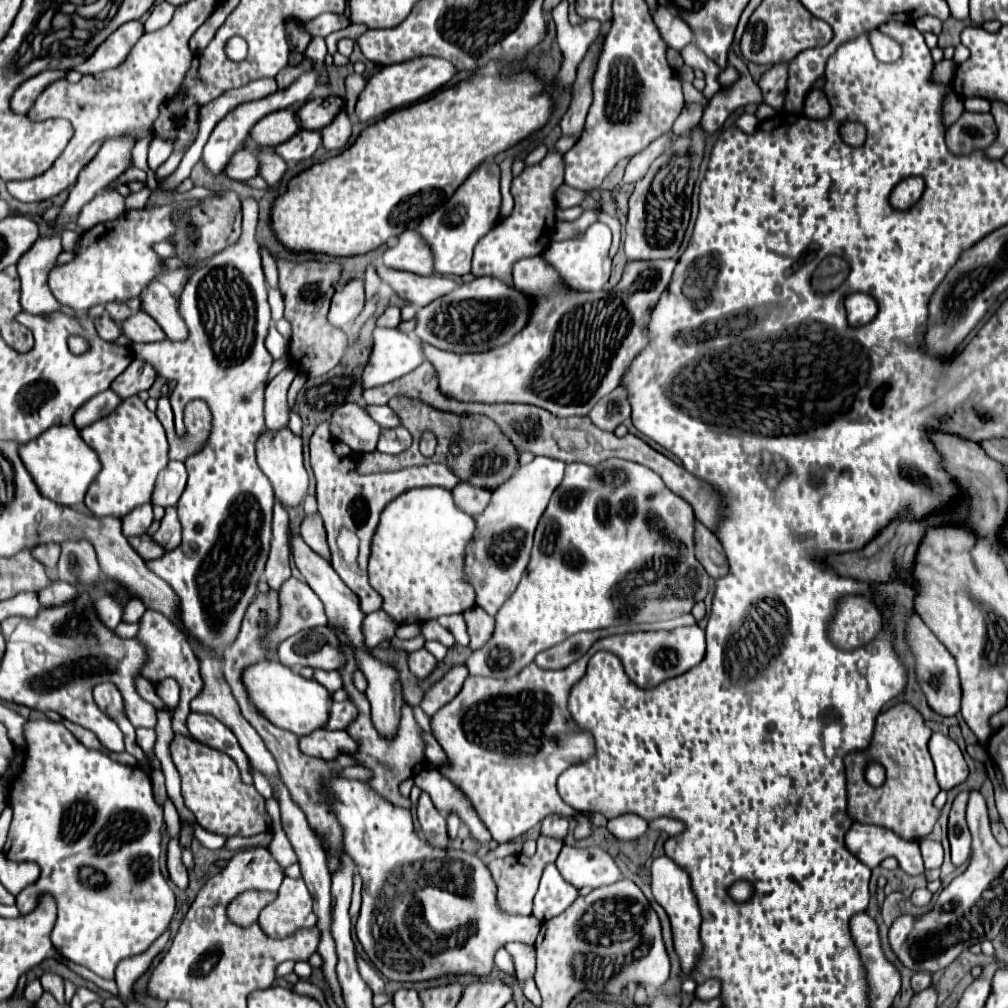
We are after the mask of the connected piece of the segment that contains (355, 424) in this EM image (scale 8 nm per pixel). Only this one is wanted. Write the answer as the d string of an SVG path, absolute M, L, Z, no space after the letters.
M343 404L331 416L331 436L355 452L373 452L381 426L369 418L365 406Z

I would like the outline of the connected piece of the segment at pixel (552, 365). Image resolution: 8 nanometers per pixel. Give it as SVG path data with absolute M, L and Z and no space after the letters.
M543 256L523 258L513 266L513 280L519 292L527 294L531 300L531 314L527 326L513 336L511 342L497 346L487 352L455 354L439 350L435 346L423 344L425 358L433 364L441 394L455 398L459 402L521 402L533 404L549 410L559 418L567 416L587 416L589 410L611 390L619 386L619 378L625 374L631 358L647 346L647 322L649 314L667 288L675 260L627 260L623 276L611 290L599 292L579 292L571 290L559 276L559 272L545 262Z

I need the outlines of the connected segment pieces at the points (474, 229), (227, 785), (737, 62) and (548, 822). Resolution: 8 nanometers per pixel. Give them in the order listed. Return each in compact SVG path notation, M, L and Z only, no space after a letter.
M483 162L455 190L455 194L445 202L445 206L423 218L419 226L419 234L433 248L435 270L439 274L455 274L455 276L469 274L473 248L493 228L495 220L499 218L499 210L501 210L499 166L495 162Z
M177 734L171 742L171 760L181 776L181 794L185 806L193 812L201 828L221 836L255 836L271 828L265 798L253 786L241 780L239 766L231 756L189 736Z
M731 52L729 64L735 66L735 70L739 72L739 80L729 84L725 90L717 92L709 100L709 106L705 108L705 114L701 118L701 128L707 134L717 132L735 108L745 106L749 102L755 102L755 104L763 102L761 94L759 94L759 86L753 82L753 78L747 70L747 64L735 52Z
M547 816L541 822L541 834L563 840L567 836L567 826L569 826L567 818L563 818L563 816Z

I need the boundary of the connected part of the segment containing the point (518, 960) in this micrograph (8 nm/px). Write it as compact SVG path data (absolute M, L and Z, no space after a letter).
M509 942L505 948L511 952L515 960L515 970L517 970L517 980L523 984L535 974L535 948L521 944L521 942Z

